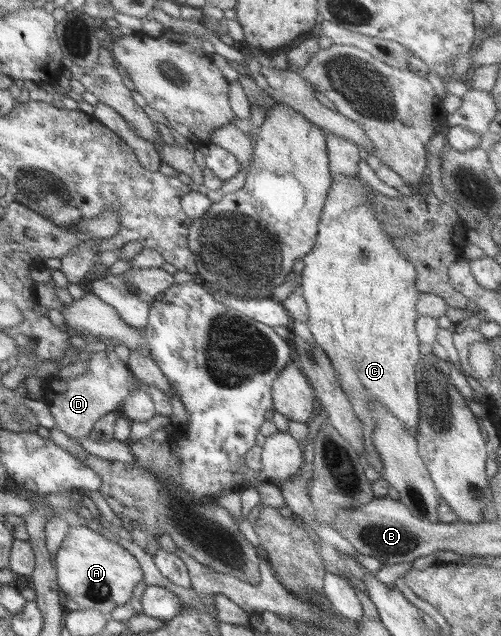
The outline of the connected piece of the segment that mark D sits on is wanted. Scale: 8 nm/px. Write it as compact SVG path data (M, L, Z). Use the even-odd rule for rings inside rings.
M100 351L90 357L84 374L74 378L56 378L46 381L46 394L44 401L51 407L52 415L56 418L57 427L67 436L81 441L83 437L90 436L96 422L107 413L120 411L124 400L140 385L130 366L122 361L114 351Z

